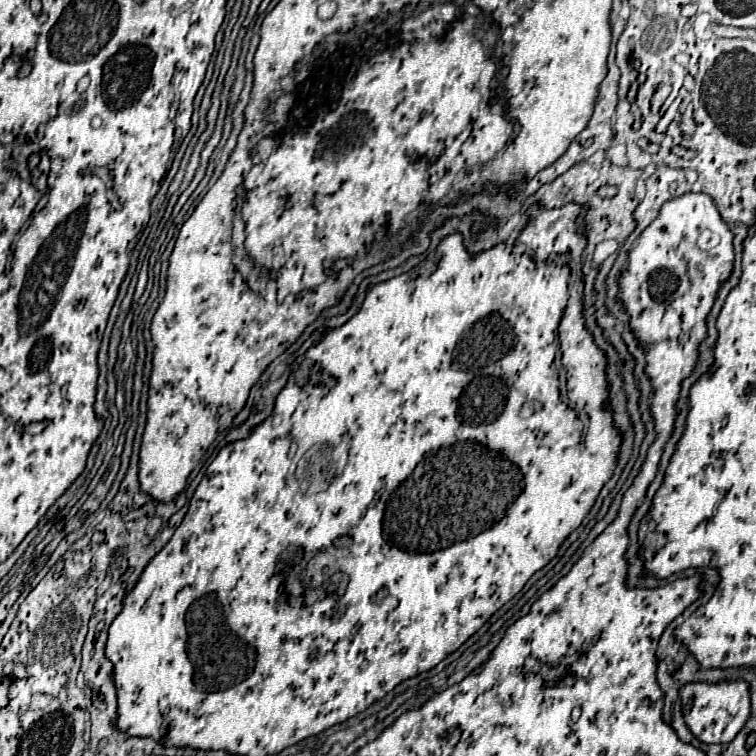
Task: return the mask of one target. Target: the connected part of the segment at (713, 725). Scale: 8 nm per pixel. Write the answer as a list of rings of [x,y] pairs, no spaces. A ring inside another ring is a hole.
[[[732,681],[732,683],[690,683],[680,689],[680,701],[682,701],[682,715],[686,721],[686,727],[692,731],[696,739],[702,743],[730,743],[746,723],[746,717],[750,717],[750,693],[748,685],[744,681]]]

